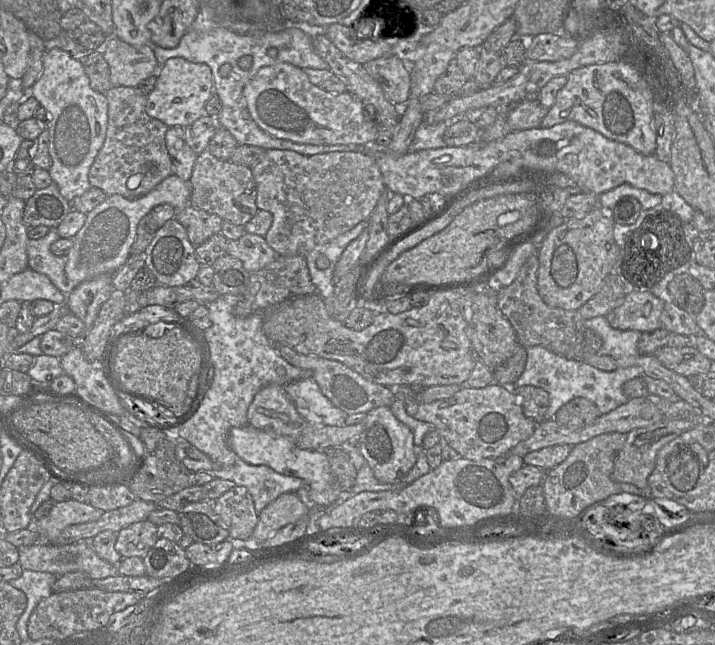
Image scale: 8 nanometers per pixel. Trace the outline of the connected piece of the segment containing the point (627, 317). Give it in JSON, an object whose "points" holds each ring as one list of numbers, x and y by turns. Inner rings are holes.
{"points":[[650,291,627,294,623,303,605,317,611,327,642,333,662,328,661,314,665,302]]}

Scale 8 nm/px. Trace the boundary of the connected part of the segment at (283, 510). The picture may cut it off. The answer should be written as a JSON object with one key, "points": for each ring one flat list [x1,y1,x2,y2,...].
{"points":[[284,493,268,504,260,513,252,538,264,541,282,527,306,516,311,505,304,503,297,493]]}

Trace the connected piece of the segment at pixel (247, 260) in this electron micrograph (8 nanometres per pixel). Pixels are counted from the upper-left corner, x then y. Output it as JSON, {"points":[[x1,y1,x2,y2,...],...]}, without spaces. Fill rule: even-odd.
{"points":[[247,232,237,240,228,240,227,245,227,254,239,259,249,274,261,270,278,256,264,237]]}

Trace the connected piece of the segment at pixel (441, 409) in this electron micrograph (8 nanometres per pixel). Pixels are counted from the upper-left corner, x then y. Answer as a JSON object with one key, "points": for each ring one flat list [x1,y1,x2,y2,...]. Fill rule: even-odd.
{"points":[[491,383,484,388,462,387,447,399,422,403,415,397,405,398,405,410,411,417,429,423,442,440,462,458,481,460,496,459,522,441,528,439,536,428,536,422,523,413,522,402,509,386]]}

